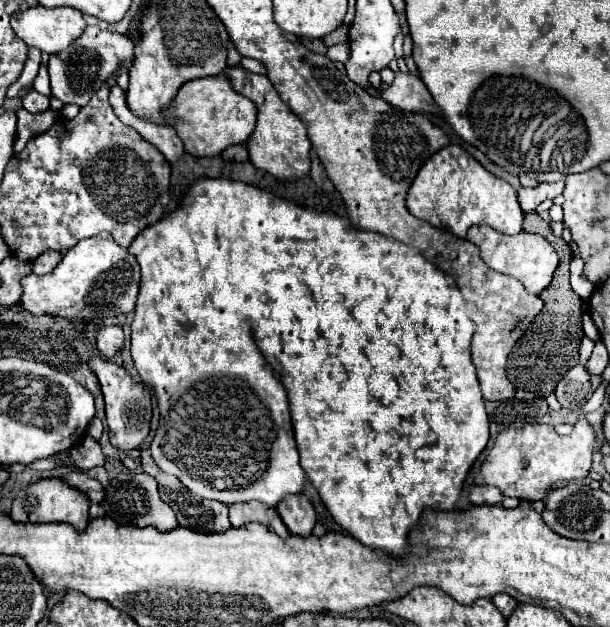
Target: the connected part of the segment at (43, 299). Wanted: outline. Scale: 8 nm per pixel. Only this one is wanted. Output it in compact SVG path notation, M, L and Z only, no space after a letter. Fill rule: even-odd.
M100 233L92 239L82 239L80 243L76 243L58 263L58 267L48 273L48 275L34 275L30 273L28 277L22 279L22 287L24 287L24 295L20 299L22 307L26 311L30 311L32 315L62 315L62 317L74 317L78 315L80 307L92 307L98 309L98 313L102 317L98 319L106 319L118 313L128 313L134 311L134 303L136 303L136 295L138 295L138 285L140 285L140 271L138 271L138 263L134 263L134 257L128 253L128 249L120 247L110 233Z

